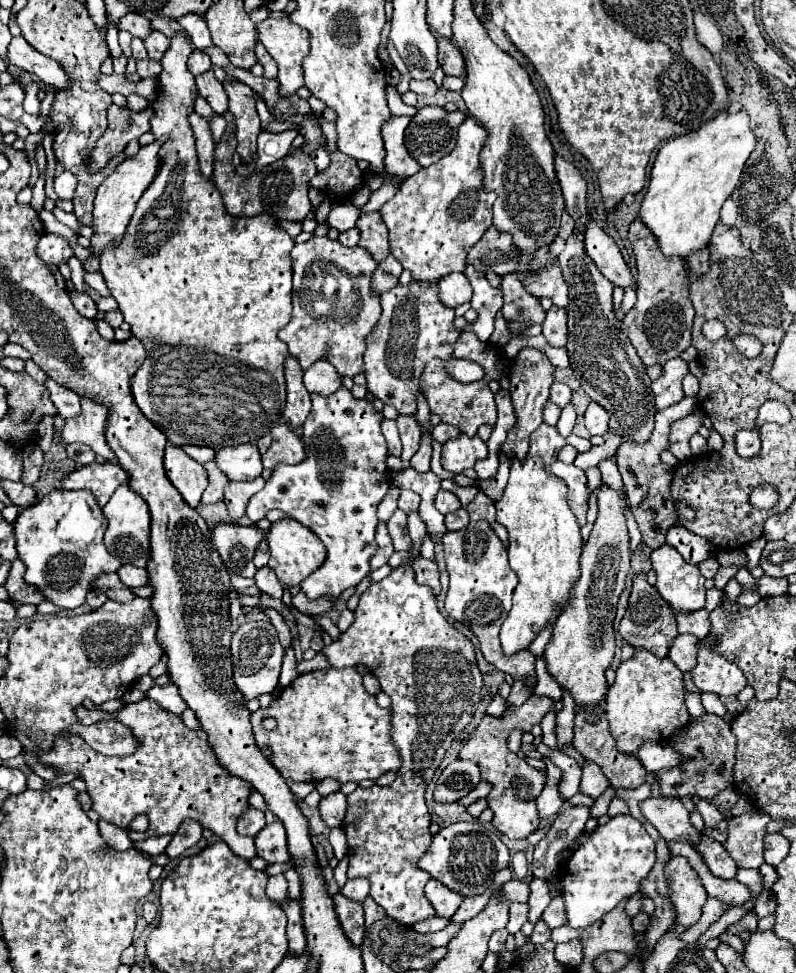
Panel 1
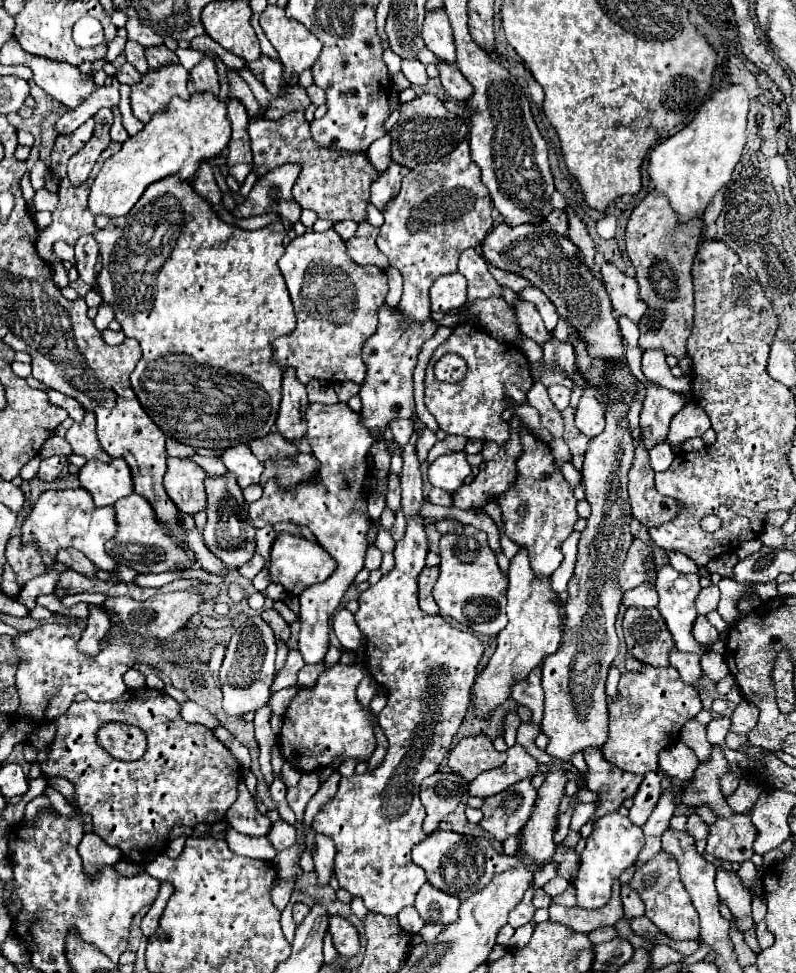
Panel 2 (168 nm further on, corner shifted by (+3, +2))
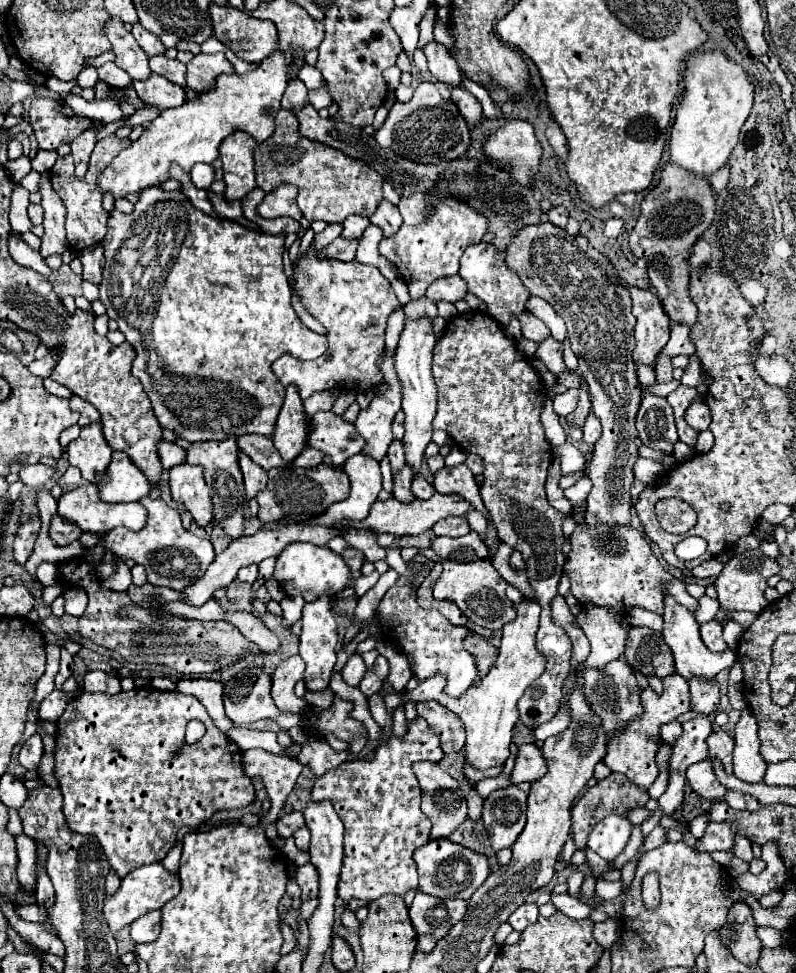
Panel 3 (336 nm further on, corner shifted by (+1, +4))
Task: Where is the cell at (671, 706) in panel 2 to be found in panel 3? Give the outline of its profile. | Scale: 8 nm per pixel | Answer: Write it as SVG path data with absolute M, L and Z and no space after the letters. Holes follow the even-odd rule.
M673 672L673 676L667 676L663 680L663 692L661 694L657 694L653 688L641 690L641 706L643 706L643 714L631 718L627 722L627 726L621 728L621 732L615 732L611 736L603 764L613 772L625 774L637 786L649 788L659 774L659 770L655 766L655 754L659 750L661 726L677 720L677 716L691 710L691 694L689 694L687 680L683 676L679 676L677 672Z

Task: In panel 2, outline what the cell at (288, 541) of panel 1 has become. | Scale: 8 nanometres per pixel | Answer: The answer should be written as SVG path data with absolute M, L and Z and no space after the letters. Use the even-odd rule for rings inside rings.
M283 532L277 536L277 540L273 544L269 570L271 570L273 582L281 584L289 594L299 596L307 586L313 586L317 582L325 582L335 572L335 560L319 544L313 544L305 538L297 538L293 534Z

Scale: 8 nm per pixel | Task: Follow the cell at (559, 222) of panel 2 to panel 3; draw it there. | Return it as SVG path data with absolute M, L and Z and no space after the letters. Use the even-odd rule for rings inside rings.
M555 206L555 208L551 208L551 210L547 212L547 216L549 216L549 222L551 222L551 224L561 226L561 228L567 226L567 218L569 218L569 214L567 214L567 210L565 210L563 206Z

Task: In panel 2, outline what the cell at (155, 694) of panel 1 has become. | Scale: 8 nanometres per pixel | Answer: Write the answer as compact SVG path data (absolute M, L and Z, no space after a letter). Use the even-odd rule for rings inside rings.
M191 700L185 702L185 704L181 704L181 716L183 716L187 722L197 722L197 724L207 726L209 730L215 730L215 728L221 726L221 722L219 722L209 710L205 710L203 706L199 706L199 704L191 702Z

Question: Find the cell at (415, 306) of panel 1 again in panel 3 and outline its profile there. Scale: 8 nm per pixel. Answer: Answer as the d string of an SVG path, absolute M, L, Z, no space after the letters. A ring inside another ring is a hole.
M383 352L379 356L379 370L383 374L383 384L387 386L387 390L377 392L371 404L365 410L361 410L355 420L357 432L367 442L363 454L375 458L377 462L387 454L387 448L393 440L391 424L395 414L401 410L401 396L403 396L403 386L397 378L393 356Z

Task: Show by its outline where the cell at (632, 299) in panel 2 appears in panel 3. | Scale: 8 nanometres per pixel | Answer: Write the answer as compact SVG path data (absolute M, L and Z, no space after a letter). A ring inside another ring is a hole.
M625 286L625 290L633 300L631 314L637 318L635 324L637 346L633 350L633 358L635 362L653 366L659 350L669 340L669 330L671 330L669 318L665 316L661 302L657 300L657 296L653 296L651 290L645 292L643 288L637 286Z

